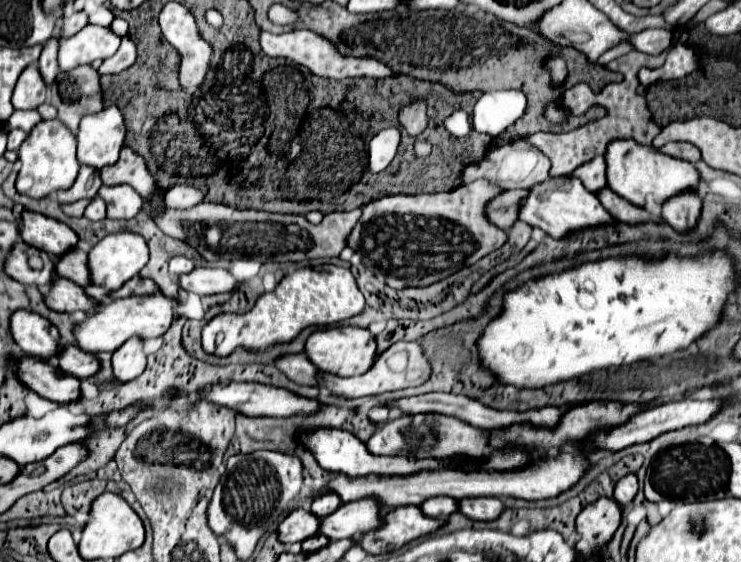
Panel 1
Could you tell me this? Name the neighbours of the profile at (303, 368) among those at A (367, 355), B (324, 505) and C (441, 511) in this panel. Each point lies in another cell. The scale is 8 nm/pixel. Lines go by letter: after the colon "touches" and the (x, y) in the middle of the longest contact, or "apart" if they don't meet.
A: touches (311, 362)
B: apart
C: apart

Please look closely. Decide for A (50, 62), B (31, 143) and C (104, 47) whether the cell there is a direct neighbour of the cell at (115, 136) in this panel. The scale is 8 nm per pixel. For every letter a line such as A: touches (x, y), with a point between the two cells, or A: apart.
A: apart
B: touches (75, 150)
C: apart

